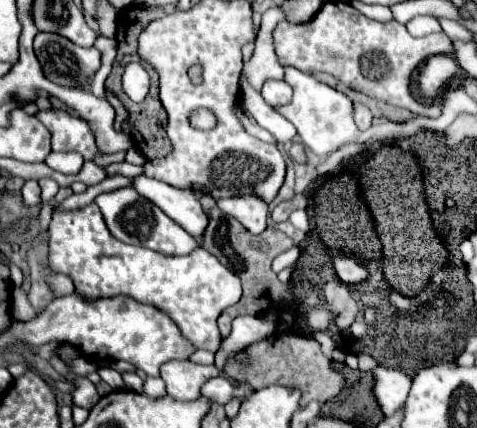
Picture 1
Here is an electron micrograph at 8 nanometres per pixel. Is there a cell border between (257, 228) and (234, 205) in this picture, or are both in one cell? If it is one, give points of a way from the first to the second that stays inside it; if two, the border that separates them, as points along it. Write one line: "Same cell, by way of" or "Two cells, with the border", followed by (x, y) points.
Same cell, by way of (248, 215)

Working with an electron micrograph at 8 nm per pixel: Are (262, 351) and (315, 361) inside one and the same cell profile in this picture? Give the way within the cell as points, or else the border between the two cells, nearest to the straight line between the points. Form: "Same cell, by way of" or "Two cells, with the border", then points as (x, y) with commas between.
Same cell, by way of (287, 356)

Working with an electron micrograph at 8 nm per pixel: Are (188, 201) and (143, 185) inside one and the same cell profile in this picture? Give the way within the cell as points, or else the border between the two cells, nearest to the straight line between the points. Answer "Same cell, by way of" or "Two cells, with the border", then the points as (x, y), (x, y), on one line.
Same cell, by way of (166, 193)

